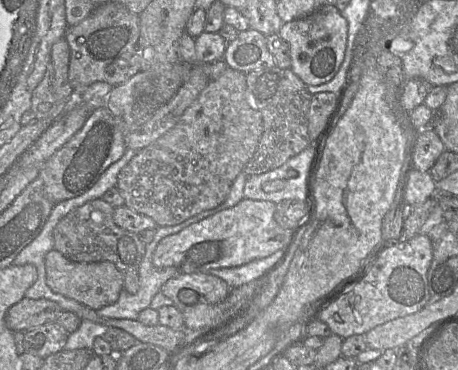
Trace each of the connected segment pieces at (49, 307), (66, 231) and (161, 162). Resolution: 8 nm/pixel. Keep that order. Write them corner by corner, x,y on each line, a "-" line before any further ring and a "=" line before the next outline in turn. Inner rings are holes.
25,296
8,309
5,322
13,332
26,332
56,321
62,311
60,305
52,300
31,299
=
102,198
86,202
60,220
54,231
54,249
76,263
109,261
124,276
124,291
130,294
139,288
139,266
146,244
134,232
124,230
113,220
115,208
=
227,68
227,70
223,74
208,82
206,87
199,93
192,104
184,111
180,120
174,127
172,127
169,131
167,131
153,143
137,152
137,154
118,174
116,187
120,195
124,199
125,206
137,213
152,218
158,225
158,227
180,224
204,210
216,208
226,200
230,193
233,182
243,171
249,160
253,157
262,134
262,115
257,109
255,109
254,97
247,89
246,74
238,70

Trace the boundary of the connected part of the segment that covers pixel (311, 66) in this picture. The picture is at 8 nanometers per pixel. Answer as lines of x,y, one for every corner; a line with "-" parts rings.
327,3
306,17
285,22
278,35
289,45
293,73
307,86
320,85
332,80
344,61
348,23
335,6

